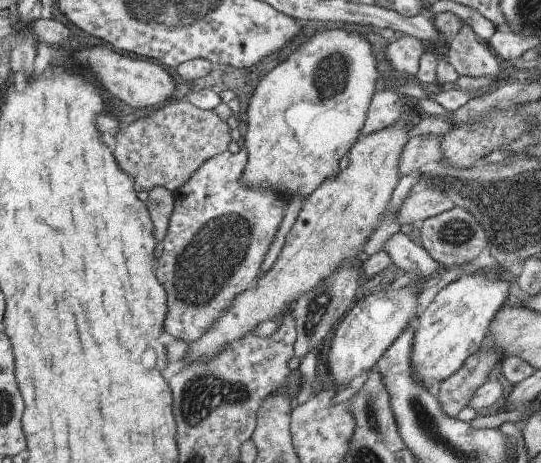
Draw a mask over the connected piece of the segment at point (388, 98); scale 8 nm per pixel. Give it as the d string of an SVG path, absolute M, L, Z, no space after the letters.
M389 90L375 92L367 110L367 119L361 130L361 136L391 127L405 115L406 108L408 108L406 99L402 95Z

